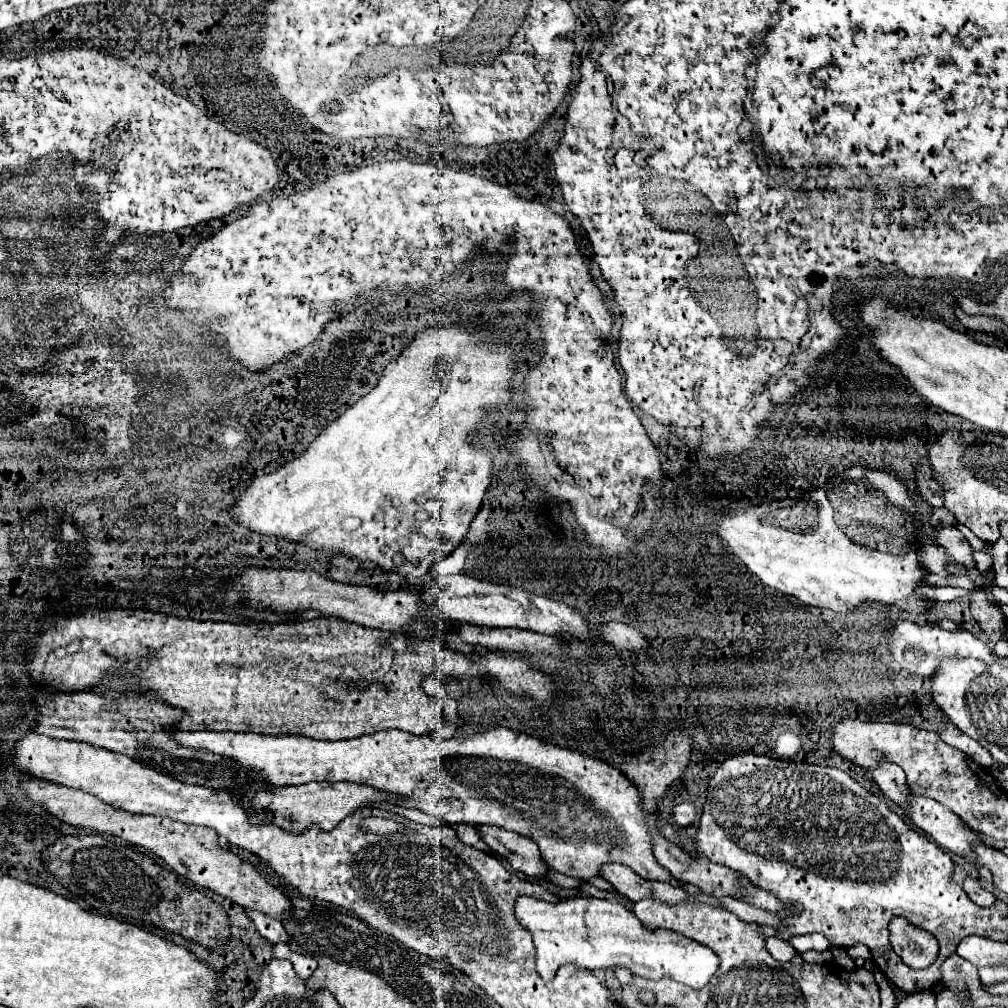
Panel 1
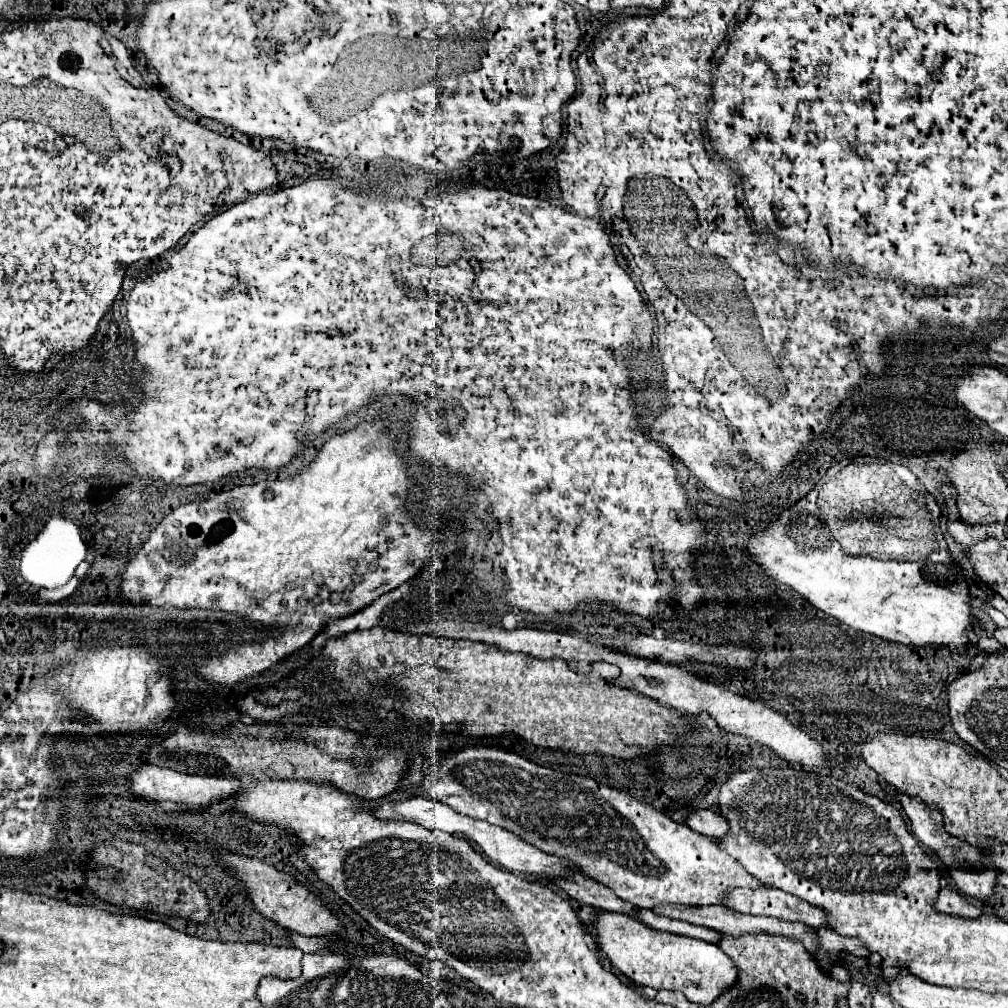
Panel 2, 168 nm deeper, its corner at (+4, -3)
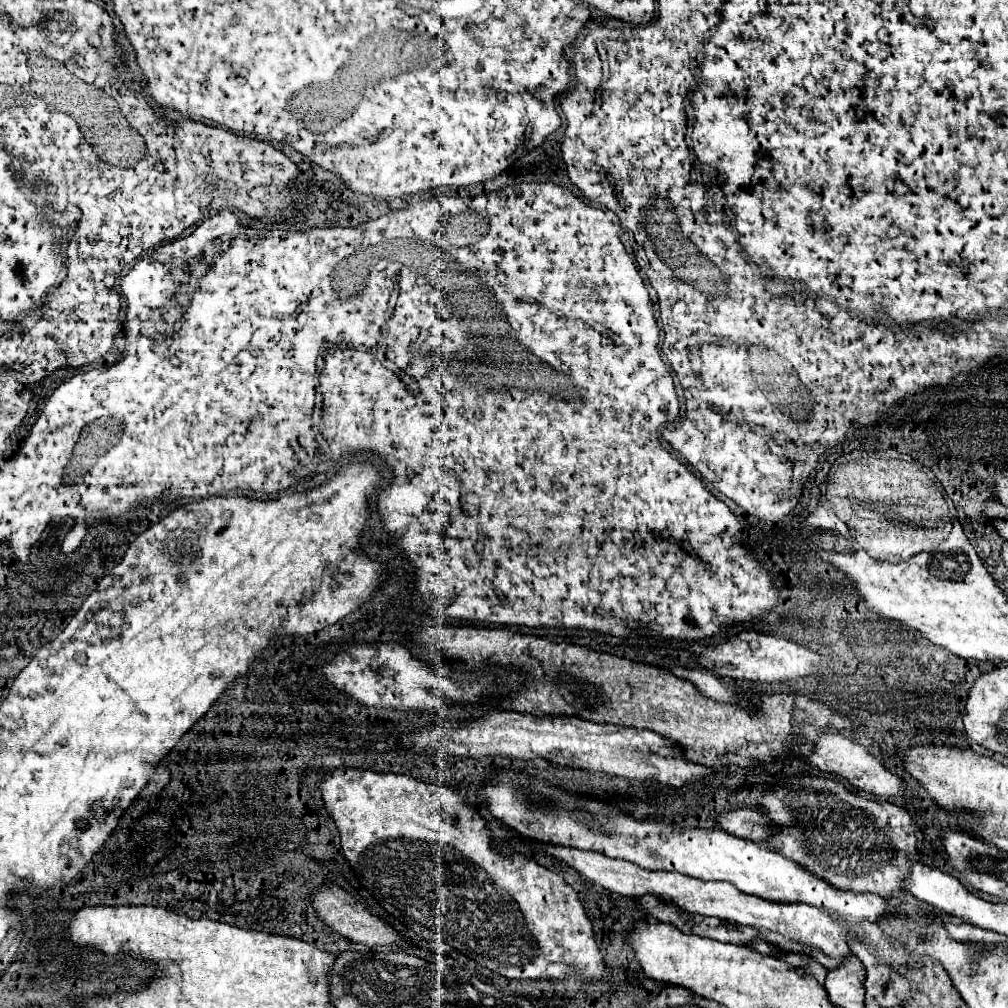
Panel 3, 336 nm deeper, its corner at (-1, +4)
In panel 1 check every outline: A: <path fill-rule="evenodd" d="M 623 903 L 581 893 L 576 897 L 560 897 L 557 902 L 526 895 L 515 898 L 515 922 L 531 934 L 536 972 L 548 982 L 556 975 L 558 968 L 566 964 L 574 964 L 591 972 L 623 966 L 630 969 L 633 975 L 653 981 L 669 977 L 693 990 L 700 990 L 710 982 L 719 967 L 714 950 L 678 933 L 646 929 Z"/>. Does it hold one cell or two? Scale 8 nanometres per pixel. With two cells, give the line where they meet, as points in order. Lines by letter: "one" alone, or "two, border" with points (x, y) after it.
A: one

